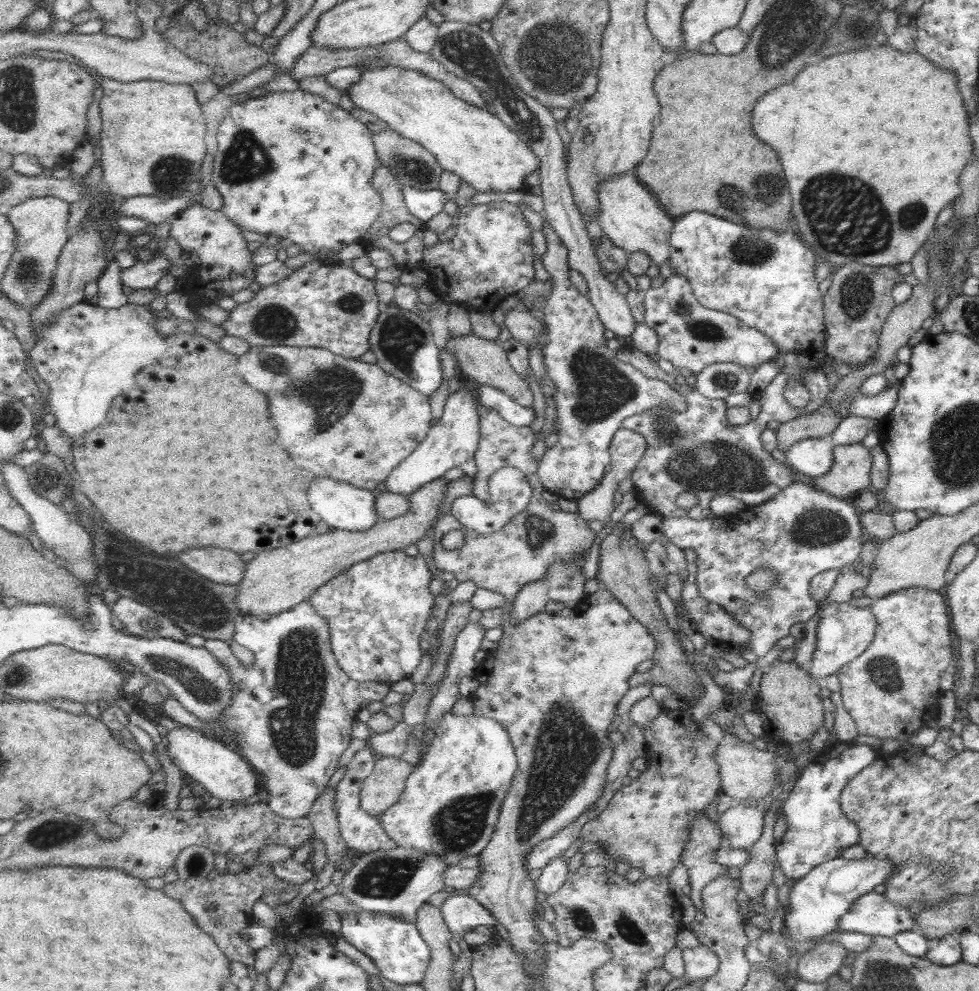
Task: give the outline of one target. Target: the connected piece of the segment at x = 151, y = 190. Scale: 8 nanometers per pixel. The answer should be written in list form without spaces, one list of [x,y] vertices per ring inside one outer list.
[[[102,77],[102,167],[110,192],[120,200],[135,196],[184,196],[202,178],[208,124],[191,84],[161,80],[122,82]]]

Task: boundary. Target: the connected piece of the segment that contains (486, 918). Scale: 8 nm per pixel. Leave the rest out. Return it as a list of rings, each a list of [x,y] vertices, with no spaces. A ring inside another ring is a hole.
[[[452,894],[442,907],[452,932],[464,938],[478,926],[499,924],[495,913],[486,908],[475,896]]]

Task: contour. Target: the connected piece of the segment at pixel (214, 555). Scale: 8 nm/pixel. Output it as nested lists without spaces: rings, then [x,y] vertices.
[[[224,547],[192,548],[180,560],[210,580],[237,586],[244,582],[249,565],[239,552]]]

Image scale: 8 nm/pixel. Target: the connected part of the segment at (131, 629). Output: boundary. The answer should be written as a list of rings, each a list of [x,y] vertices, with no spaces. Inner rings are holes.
[[[120,597],[113,605],[116,618],[131,635],[144,638],[169,638],[187,642],[190,633],[170,616],[164,616],[149,605],[132,597]]]

